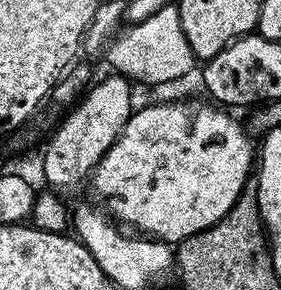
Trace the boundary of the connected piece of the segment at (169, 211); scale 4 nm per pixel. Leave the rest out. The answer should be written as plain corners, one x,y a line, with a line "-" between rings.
152,103
141,111
133,110
122,133
90,176
93,189
108,199
107,210
117,224
169,245
179,245
186,237
217,223
236,204
254,171
254,143
252,147
239,121
231,119
227,110
209,106
192,112
184,103

